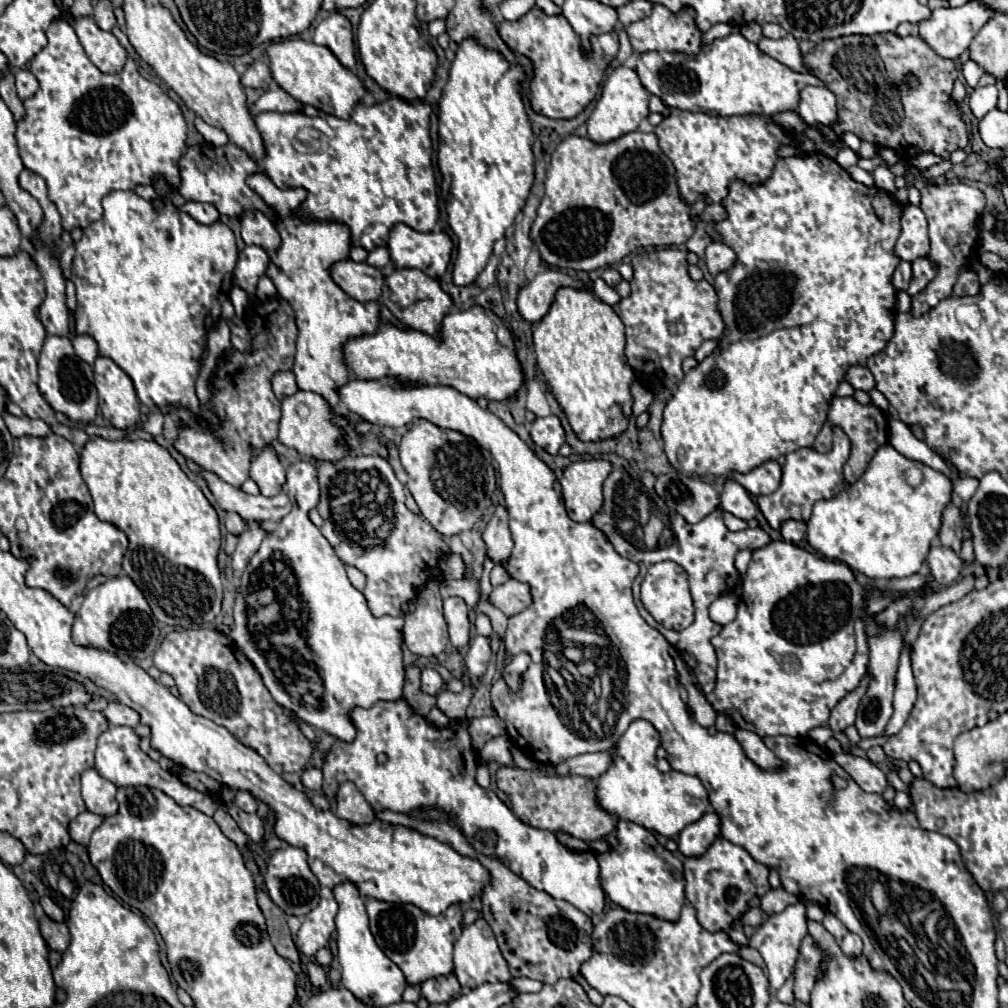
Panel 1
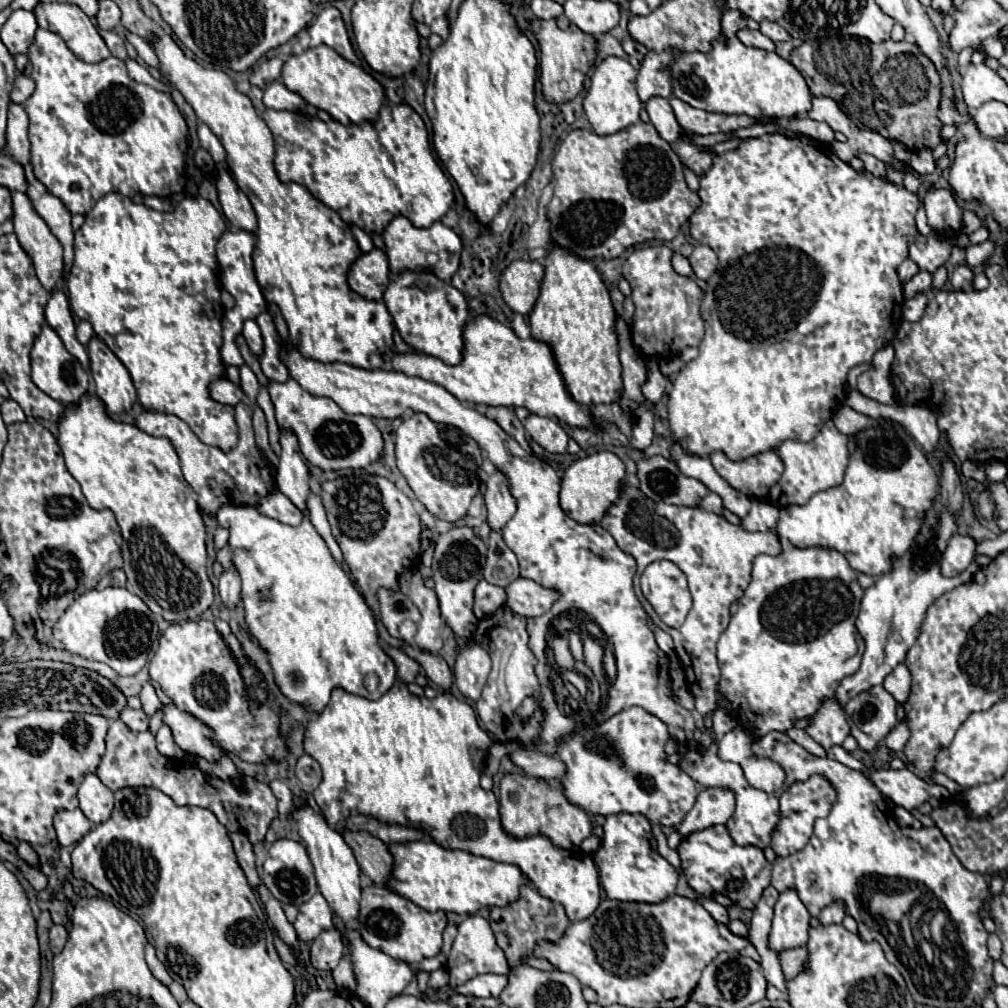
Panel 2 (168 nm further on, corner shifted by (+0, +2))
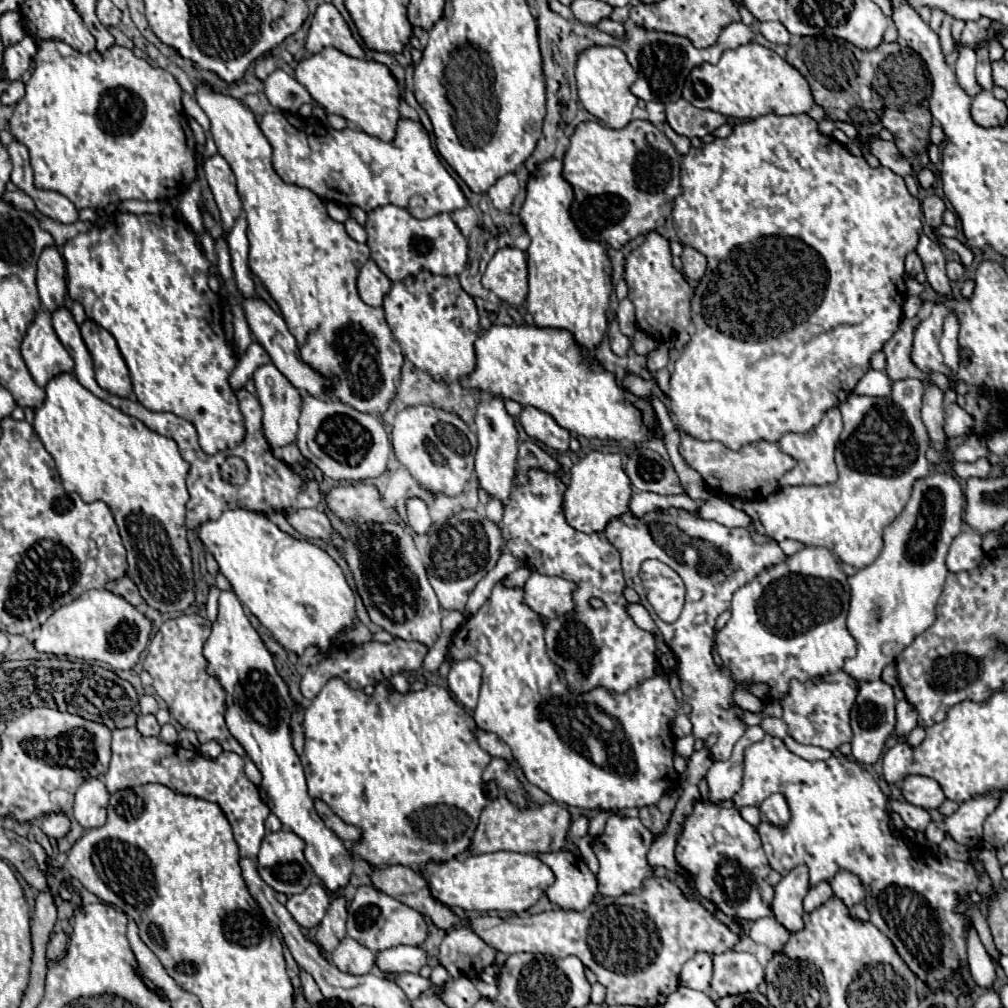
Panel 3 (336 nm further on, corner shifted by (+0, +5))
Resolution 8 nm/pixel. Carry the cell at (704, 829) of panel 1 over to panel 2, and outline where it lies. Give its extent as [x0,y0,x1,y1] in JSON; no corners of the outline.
[677,788,735,838]

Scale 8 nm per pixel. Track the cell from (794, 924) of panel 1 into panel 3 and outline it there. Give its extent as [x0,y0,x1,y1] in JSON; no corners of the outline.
[771,865,809,931]

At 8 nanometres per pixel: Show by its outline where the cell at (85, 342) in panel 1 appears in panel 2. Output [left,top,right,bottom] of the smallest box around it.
[77,322,95,346]

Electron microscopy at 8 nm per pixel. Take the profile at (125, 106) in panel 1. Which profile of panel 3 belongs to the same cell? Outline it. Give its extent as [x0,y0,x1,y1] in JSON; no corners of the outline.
[9,41,195,209]

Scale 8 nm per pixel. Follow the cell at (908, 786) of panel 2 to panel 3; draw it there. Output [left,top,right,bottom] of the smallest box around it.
[899,775,945,811]

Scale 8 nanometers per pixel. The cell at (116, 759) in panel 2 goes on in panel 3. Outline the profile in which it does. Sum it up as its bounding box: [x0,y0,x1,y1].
[103,727,271,859]

